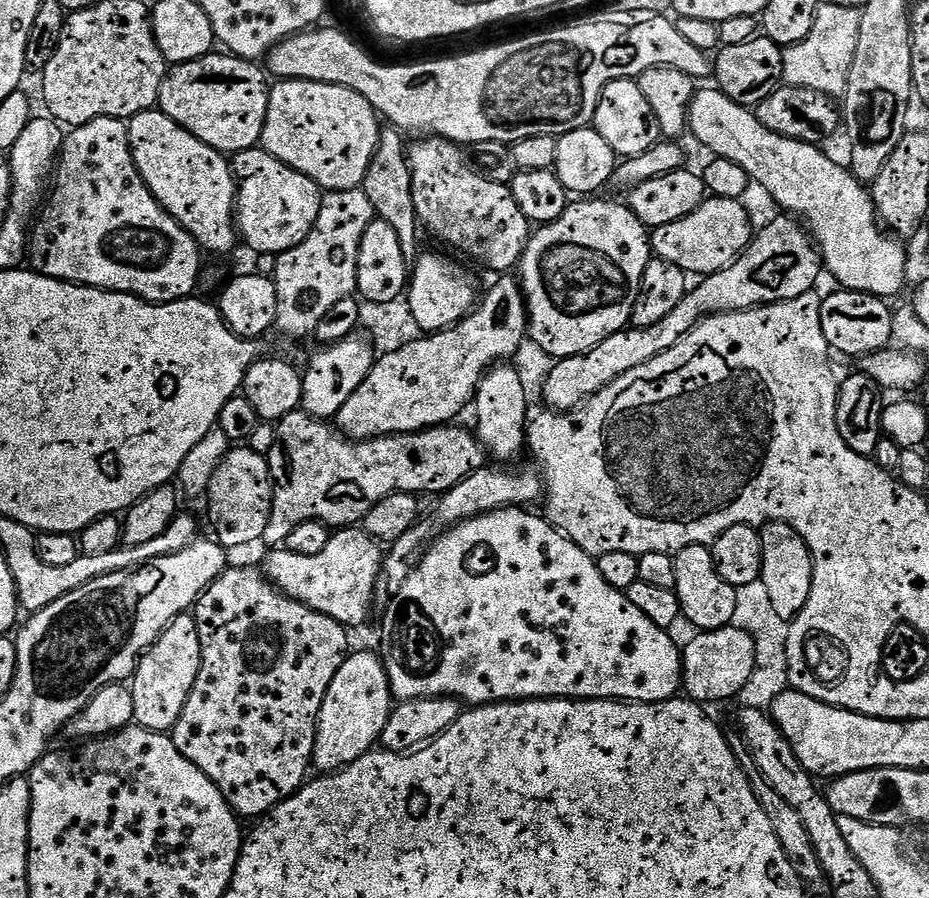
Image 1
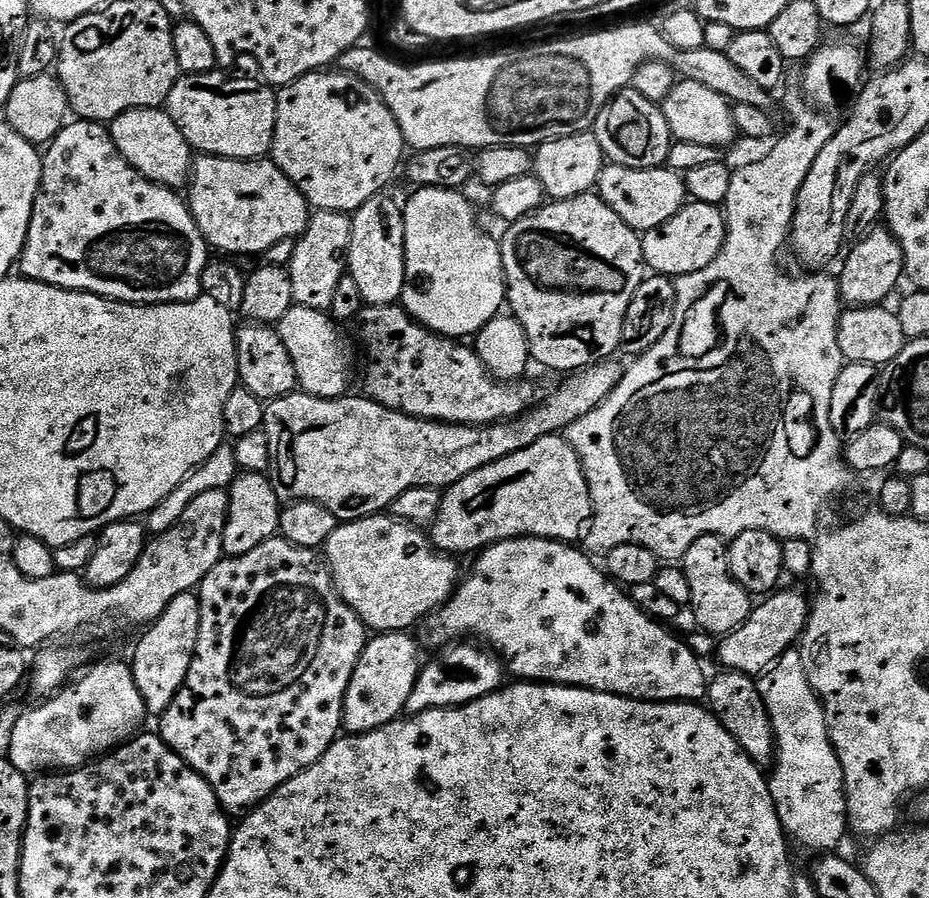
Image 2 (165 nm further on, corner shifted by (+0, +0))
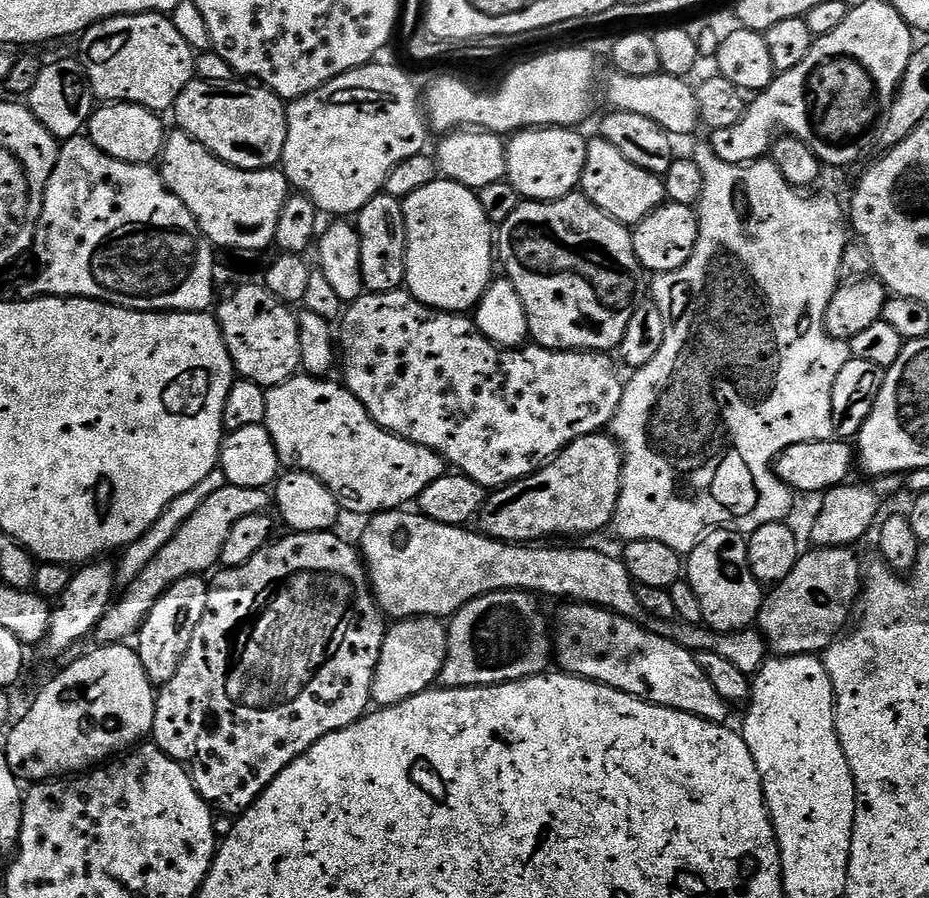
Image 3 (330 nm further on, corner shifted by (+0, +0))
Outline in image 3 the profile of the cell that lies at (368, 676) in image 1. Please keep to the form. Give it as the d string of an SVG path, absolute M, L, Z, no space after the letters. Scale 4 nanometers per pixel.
M409 618L393 623L393 625L393 628L391 625L385 631L382 654L378 658L378 666L372 683L372 704L382 708L401 704L406 698L414 698L418 694L429 691L439 681L448 649L448 630L439 619Z

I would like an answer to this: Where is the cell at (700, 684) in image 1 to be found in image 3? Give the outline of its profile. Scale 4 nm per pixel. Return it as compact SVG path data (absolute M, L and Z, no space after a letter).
M813 547L811 551L805 551L787 578L767 593L761 607L758 628L776 656L823 653L841 635L840 628L849 627L852 607L861 599L862 564L860 568L851 547Z

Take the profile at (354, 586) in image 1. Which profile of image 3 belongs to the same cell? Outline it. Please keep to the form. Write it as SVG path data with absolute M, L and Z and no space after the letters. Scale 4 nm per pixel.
M393 510L378 512L367 521L364 537L358 543L362 553L365 568L368 569L368 579L372 586L372 595L380 606L381 612L397 621L409 618L451 618L462 606L471 600L486 595L487 592L527 592L544 596L557 596L560 602L575 602L591 604L594 608L604 608L615 616L626 618L630 622L648 629L653 636L667 636L687 652L709 652L720 655L722 659L736 666L738 670L755 674L760 671L766 659L764 637L759 631L745 630L721 634L713 632L707 626L655 620L638 602L637 585L626 570L623 559L607 556L604 552L595 552L592 548L548 548L552 546L525 546L510 544L502 540L494 540L479 531L467 527L446 526L442 522L434 522L430 518L413 514L408 510Z

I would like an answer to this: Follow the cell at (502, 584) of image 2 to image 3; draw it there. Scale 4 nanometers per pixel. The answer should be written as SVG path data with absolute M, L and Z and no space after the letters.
M569 603L560 612L560 629L554 632L554 656L563 671L617 688L628 696L646 700L663 708L689 712L714 724L724 724L728 704L702 672L693 653L687 652L667 636L653 636L647 628L615 616L591 604Z

